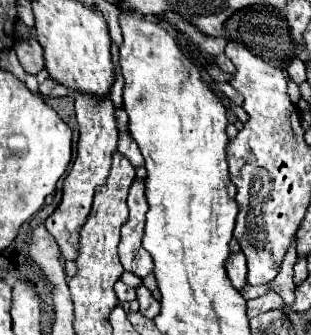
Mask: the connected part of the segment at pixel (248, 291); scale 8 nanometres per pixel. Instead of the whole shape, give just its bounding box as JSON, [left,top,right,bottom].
[241,284,271,300]

